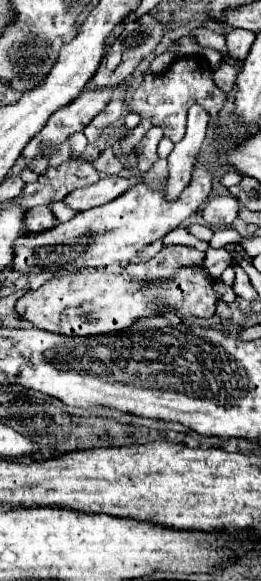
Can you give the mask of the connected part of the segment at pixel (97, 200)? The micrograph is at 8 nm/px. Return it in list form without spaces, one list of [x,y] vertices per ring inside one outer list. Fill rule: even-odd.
[[[107,176],[107,178],[101,178],[97,184],[91,184],[87,188],[79,188],[79,190],[67,194],[63,202],[69,204],[73,210],[81,212],[81,210],[89,210],[89,208],[107,204],[113,198],[121,196],[129,188],[131,188],[131,180],[129,178]]]

